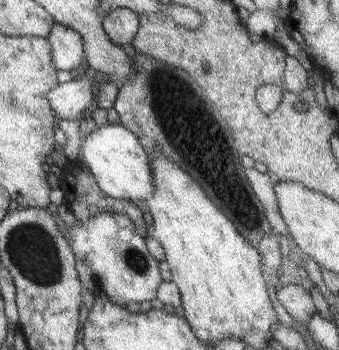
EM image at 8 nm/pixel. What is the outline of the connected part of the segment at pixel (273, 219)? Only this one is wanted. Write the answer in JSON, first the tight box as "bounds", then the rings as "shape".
{"bounds":[245,168,288,237],"shape":[[[247,168],[245,176],[247,176],[247,182],[253,188],[253,194],[257,196],[257,200],[263,206],[265,218],[267,218],[269,226],[273,228],[273,235],[278,237],[288,234],[287,227],[285,227],[285,223],[283,223],[283,219],[281,219],[281,215],[277,210],[276,196],[273,190],[274,184],[269,181],[267,173],[261,174],[261,172],[253,170],[253,168]]]}

